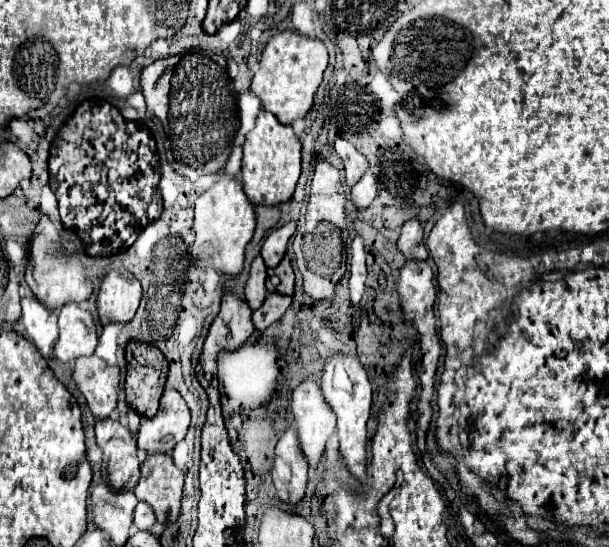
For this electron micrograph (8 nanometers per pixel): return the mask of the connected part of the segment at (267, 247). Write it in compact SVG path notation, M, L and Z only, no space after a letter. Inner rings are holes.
M291 220L289 224L271 230L271 234L265 238L263 248L261 248L261 256L269 268L275 268L281 262L281 258L287 250L287 242L289 242L291 234L295 232L295 226L297 226L297 222Z

